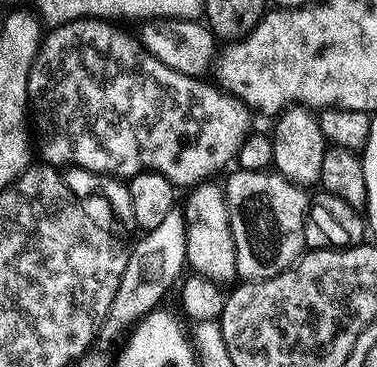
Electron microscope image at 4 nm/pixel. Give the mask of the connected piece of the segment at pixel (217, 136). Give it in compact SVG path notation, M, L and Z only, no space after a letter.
M77 18L74 22L65 22L62 26L52 27L42 37L41 47L37 49L35 60L31 64L31 72L27 80L27 92L29 93L28 109L31 111L31 126L35 131L35 150L41 153L40 161L58 168L70 166L82 166L91 172L111 174L115 178L128 180L141 174L144 170L150 170L156 174L167 176L174 187L192 188L206 180L212 179L228 162L232 163L237 157L239 148L245 137L250 134L249 117L251 111L245 103L241 102L234 94L221 89L220 85L209 80L192 78L183 72L175 72L175 68L167 68L163 60L159 60L152 52L141 43L140 37L128 34L120 30L120 25L100 18Z

